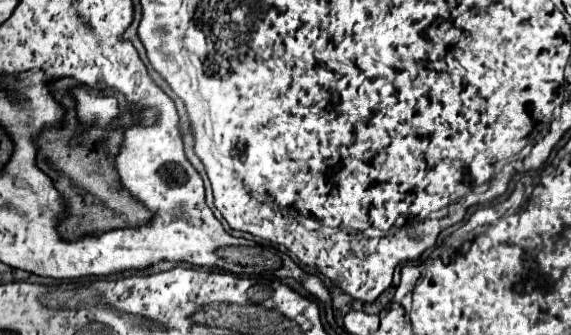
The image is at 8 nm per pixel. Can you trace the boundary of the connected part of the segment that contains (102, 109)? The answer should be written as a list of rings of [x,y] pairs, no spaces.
[[[78,87],[72,89],[72,95],[78,101],[78,117],[86,123],[90,123],[92,119],[98,119],[102,125],[106,125],[118,117],[118,103],[114,97],[90,95]]]

